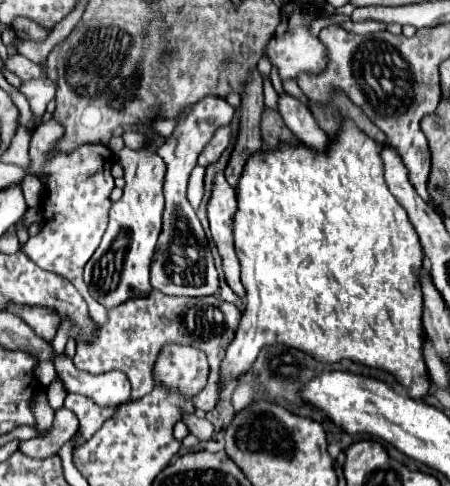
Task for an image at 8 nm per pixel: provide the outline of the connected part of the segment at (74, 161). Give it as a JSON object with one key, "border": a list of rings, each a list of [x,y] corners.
{"border":[[[54,119],[48,123],[40,123],[34,129],[32,141],[30,141],[30,159],[32,159],[32,171],[34,173],[46,173],[46,187],[44,187],[44,231],[26,241],[22,251],[42,269],[56,271],[64,275],[84,297],[90,309],[90,317],[94,317],[98,323],[104,323],[106,309],[90,297],[88,287],[82,281],[82,269],[100,245],[100,239],[108,225],[108,211],[112,207],[110,193],[114,189],[114,179],[110,175],[110,167],[114,163],[114,153],[108,147],[90,143],[74,149],[72,153],[58,153],[54,159],[46,159],[46,155],[52,151],[54,143],[64,135],[62,125],[58,125]]]}

